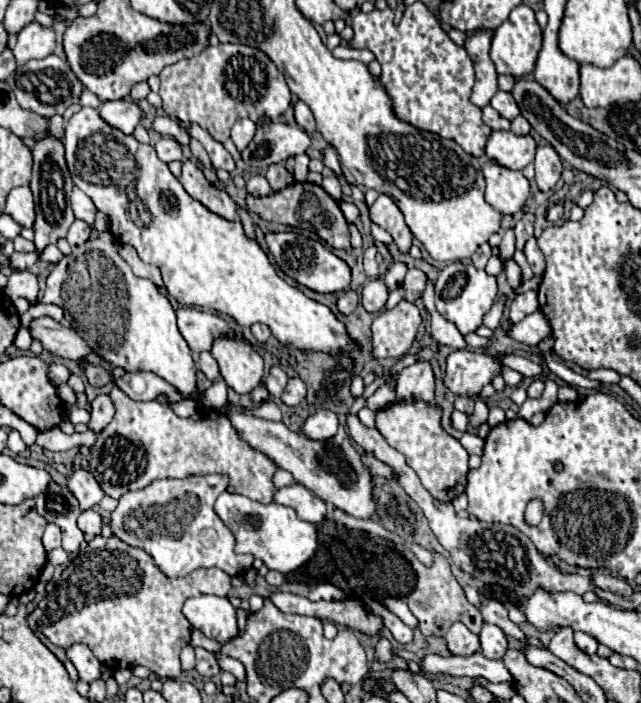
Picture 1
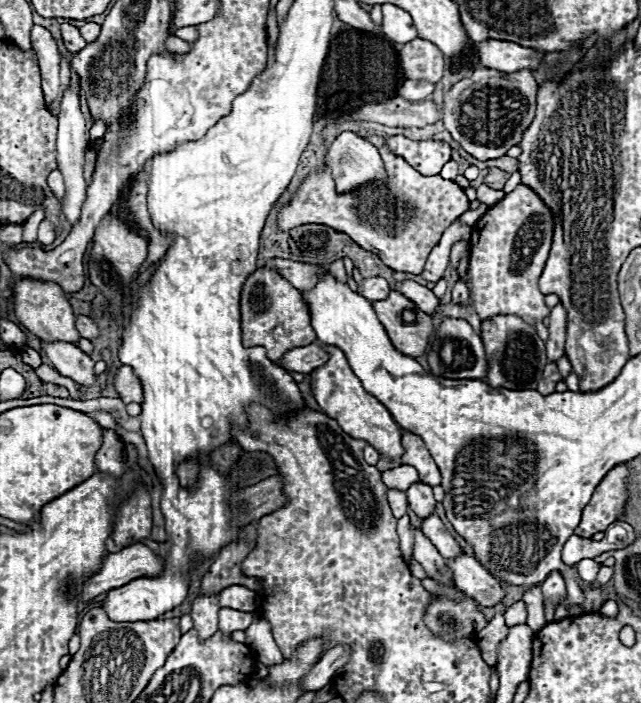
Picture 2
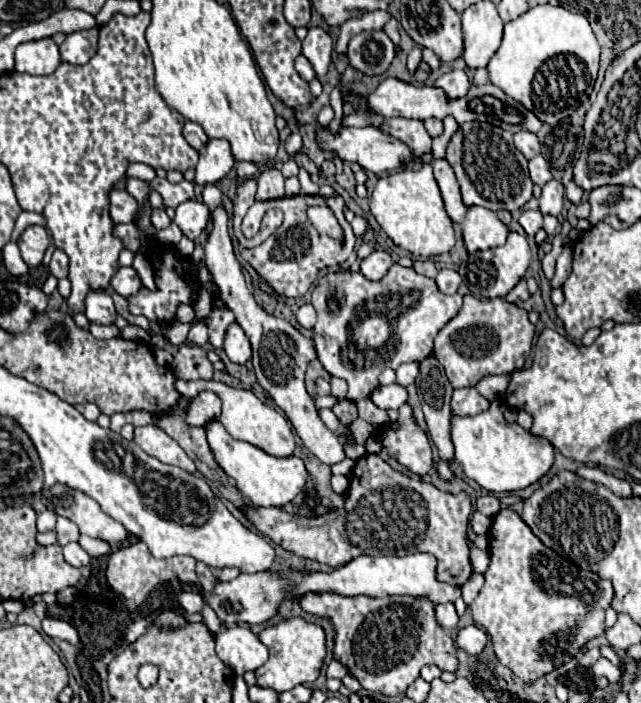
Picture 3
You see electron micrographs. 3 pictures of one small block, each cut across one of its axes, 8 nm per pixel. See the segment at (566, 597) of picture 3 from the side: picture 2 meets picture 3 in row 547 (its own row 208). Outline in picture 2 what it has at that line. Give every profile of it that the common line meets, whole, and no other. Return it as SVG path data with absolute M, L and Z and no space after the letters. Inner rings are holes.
M518 184L516 190L512 190L498 204L488 208L488 212L478 220L470 240L470 270L464 282L474 290L474 304L480 320L496 316L500 312L512 312L534 326L536 320L544 320L550 314L550 308L544 304L544 294L538 290L538 278L550 252L552 232L554 232L552 214L544 206L544 202L536 196L536 192L532 192L524 184Z

